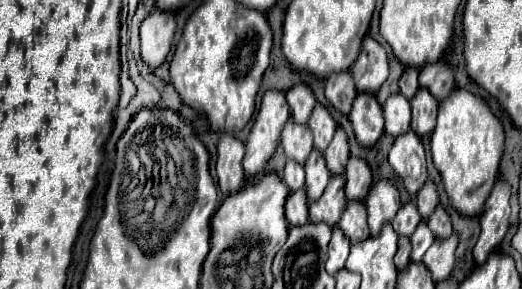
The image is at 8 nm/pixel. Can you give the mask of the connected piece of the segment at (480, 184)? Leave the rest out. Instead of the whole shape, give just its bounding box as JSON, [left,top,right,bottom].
[431,89,503,217]

